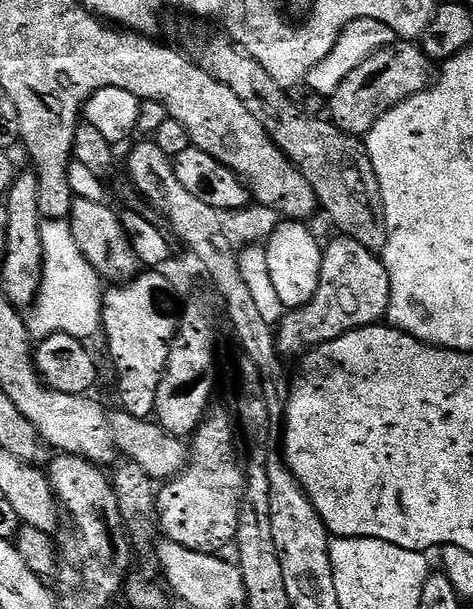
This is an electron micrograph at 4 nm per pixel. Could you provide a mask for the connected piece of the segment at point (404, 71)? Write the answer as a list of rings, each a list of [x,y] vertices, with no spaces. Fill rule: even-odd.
[[[398,41],[393,47],[385,47],[383,51],[372,53],[372,57],[356,65],[356,69],[352,69],[348,77],[344,77],[340,89],[336,89],[336,93],[329,96],[330,122],[344,133],[365,137],[372,129],[372,125],[376,125],[376,121],[384,117],[384,113],[396,109],[396,105],[408,101],[408,97],[416,97],[416,93],[430,86],[432,82],[430,67],[432,60],[414,41]]]

